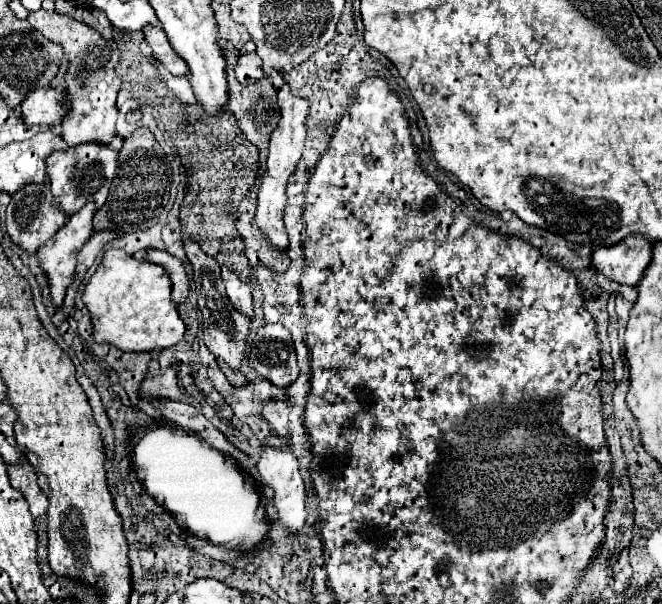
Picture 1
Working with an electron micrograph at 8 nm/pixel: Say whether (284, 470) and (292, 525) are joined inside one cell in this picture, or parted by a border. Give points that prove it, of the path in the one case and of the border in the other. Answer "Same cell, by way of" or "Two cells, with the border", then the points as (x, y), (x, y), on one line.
Same cell, by way of (289, 488), (292, 521)

